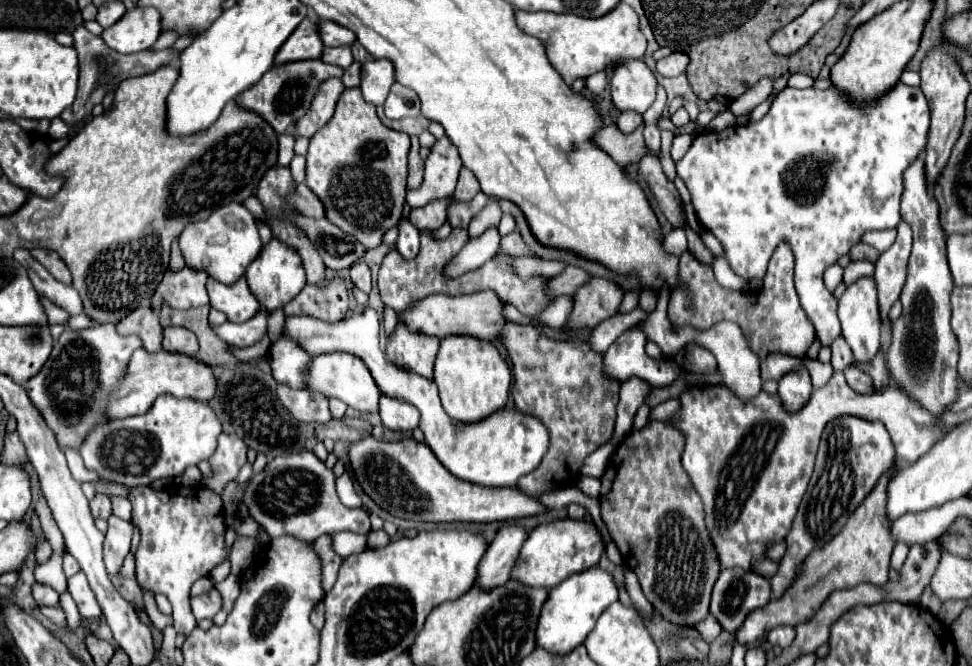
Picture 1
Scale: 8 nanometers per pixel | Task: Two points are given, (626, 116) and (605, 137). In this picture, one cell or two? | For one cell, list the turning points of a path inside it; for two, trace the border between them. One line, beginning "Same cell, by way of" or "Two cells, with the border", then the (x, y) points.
Two cells, with the border (616, 124), (617, 127), (624, 133), (624, 135), (630, 135), (637, 129), (637, 127), (643, 121)

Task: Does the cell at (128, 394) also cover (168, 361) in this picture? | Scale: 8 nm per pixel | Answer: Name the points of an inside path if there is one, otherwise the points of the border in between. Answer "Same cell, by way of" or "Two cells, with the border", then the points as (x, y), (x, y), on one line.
Same cell, by way of (144, 374)

